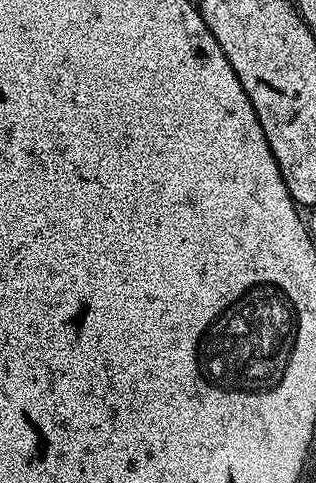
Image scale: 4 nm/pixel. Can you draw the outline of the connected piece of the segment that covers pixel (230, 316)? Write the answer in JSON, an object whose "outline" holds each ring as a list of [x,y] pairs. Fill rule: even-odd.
{"outline":[[[267,287],[250,289],[244,297],[238,297],[207,330],[201,345],[201,365],[206,376],[220,386],[232,385],[230,388],[235,391],[262,391],[271,388],[283,378],[283,372],[291,358],[296,324],[297,318],[291,303],[282,293]]]}

